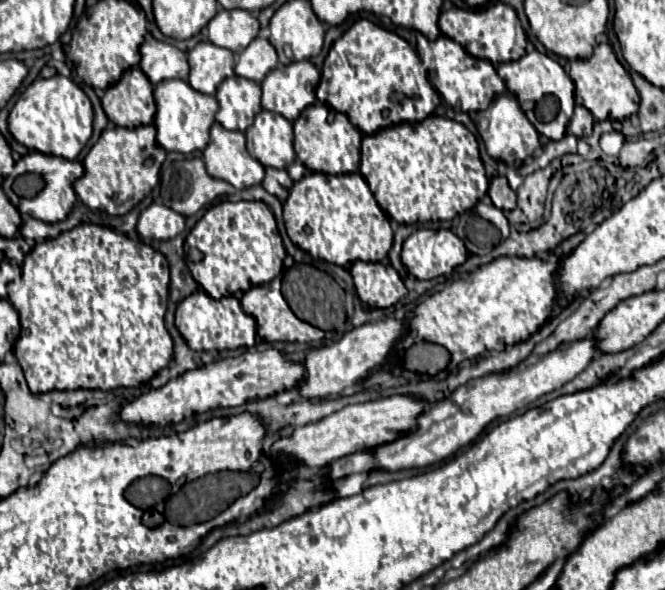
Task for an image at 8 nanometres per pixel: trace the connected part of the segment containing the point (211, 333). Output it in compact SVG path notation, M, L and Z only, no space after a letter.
M202 290L190 294L190 296L184 298L184 300L178 304L178 308L176 308L176 326L178 326L182 338L188 342L188 346L190 346L192 350L236 350L236 348L240 348L240 346L252 348L254 342L256 342L256 320L242 310L240 302L238 302L234 296L214 300L212 296L208 296L208 294L202 292Z

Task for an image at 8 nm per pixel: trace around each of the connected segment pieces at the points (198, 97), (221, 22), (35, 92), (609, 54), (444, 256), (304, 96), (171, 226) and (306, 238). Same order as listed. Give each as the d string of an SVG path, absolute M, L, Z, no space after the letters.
M162 80L154 86L154 100L156 100L157 143L168 152L182 152L190 154L194 150L204 150L210 140L210 126L214 124L214 116L218 112L218 102L214 96L202 94L194 90L184 80Z
M222 10L208 24L208 40L230 52L242 52L256 36L260 24L252 12Z
M60 74L44 80L34 80L16 100L8 116L10 134L30 150L76 160L80 150L92 136L92 104L88 96Z
M598 44L588 60L574 60L570 68L570 78L576 86L576 104L588 108L596 120L624 120L638 110L640 96L632 84L632 78L618 62L614 50L608 44Z
M416 230L404 240L402 262L418 280L432 280L450 274L466 260L462 240L450 230Z
M308 60L274 68L262 82L262 108L294 122L304 108L316 102L320 72Z
M150 204L138 218L138 232L150 240L170 240L184 230L184 216L164 204Z
M306 174L302 180L294 182L284 202L284 222L290 240L314 258L338 266L348 266L356 260L388 262L386 258L392 246L390 220L360 174Z

